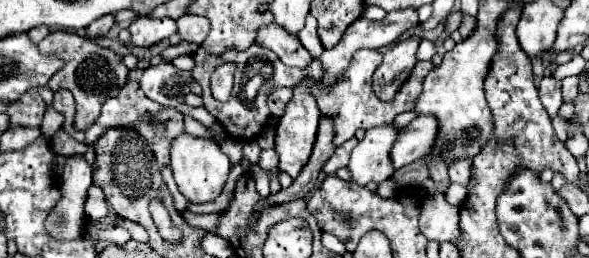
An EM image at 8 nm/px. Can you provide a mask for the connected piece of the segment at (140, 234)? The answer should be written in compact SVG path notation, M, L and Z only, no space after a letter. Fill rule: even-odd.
M118 218L118 226L122 226L122 228L126 228L130 234L132 234L132 238L134 240L138 240L138 242L148 242L148 232L144 230L144 228L140 228L138 224L134 224L134 222L130 222L130 220L124 220L124 218Z

